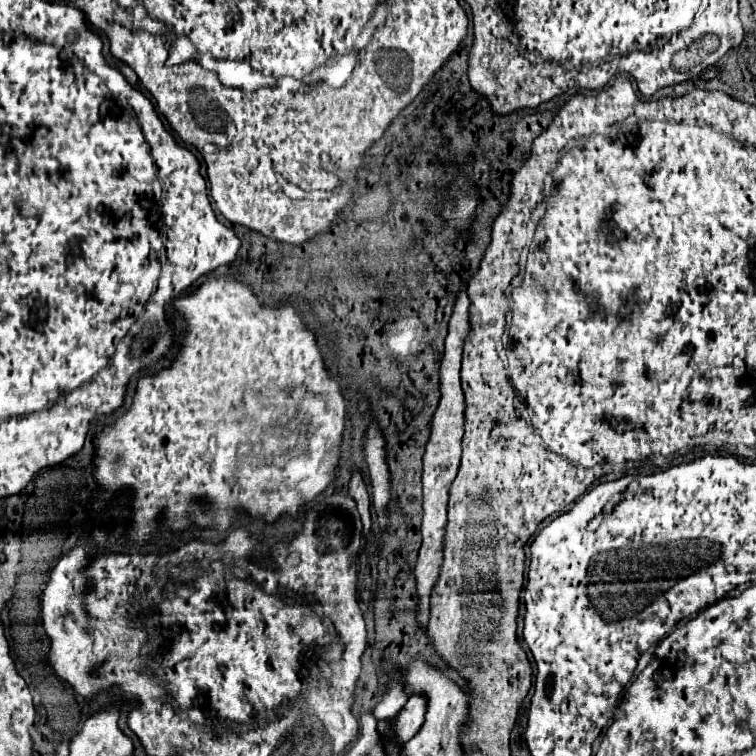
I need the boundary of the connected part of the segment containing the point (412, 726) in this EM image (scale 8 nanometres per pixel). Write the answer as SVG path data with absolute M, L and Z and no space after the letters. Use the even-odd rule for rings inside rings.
M416 695L410 697L402 709L402 713L398 713L398 717L390 719L390 721L378 721L378 735L382 739L382 745L386 743L386 729L392 729L390 737L394 737L394 741L398 741L400 745L406 743L408 739L412 739L418 729L424 723L424 713L426 713L426 699Z

